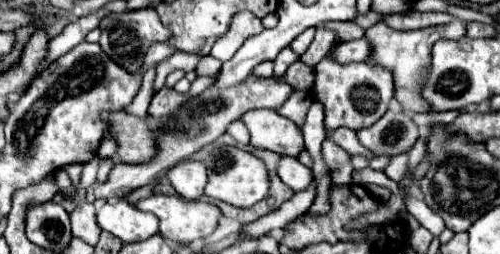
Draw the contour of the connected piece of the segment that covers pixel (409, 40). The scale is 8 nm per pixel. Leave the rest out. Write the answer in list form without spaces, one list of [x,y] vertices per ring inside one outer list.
[[[453,19],[447,25],[441,27],[429,27],[429,29],[417,29],[417,31],[395,31],[387,23],[377,23],[371,29],[367,29],[365,37],[373,45],[371,61],[391,69],[395,79],[395,97],[401,103],[405,111],[417,111],[417,113],[429,113],[429,105],[421,99],[421,83],[425,83],[425,71],[429,69],[431,61],[431,47],[439,39],[461,39],[467,33],[467,23]]]

